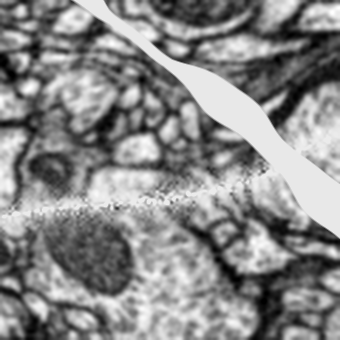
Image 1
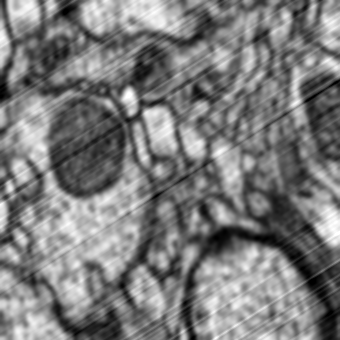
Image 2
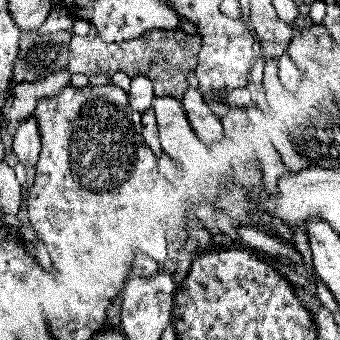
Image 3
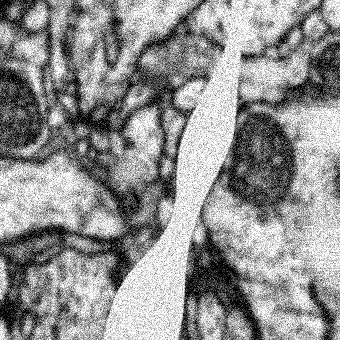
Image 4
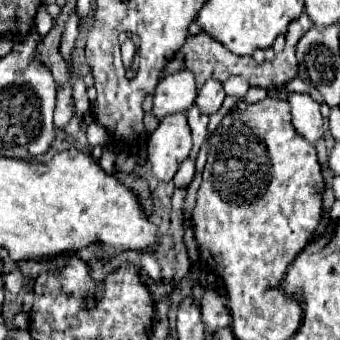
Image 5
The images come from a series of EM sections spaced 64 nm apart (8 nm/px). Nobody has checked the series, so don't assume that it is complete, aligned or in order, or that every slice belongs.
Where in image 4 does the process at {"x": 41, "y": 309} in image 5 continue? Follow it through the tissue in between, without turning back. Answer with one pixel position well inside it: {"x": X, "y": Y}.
{"x": 72, "y": 306}

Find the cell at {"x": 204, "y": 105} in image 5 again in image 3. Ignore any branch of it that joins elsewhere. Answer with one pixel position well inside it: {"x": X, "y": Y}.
{"x": 140, "y": 95}

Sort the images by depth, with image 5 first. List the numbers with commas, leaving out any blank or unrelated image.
5, 4, 3, 1, 2

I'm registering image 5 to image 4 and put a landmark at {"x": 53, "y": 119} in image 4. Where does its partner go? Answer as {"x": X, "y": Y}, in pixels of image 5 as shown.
{"x": 62, "y": 121}

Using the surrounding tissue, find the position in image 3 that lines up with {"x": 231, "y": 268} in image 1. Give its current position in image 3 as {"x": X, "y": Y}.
{"x": 120, "y": 288}

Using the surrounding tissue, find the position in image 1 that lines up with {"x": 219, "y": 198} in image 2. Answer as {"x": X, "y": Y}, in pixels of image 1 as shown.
{"x": 208, "y": 151}

